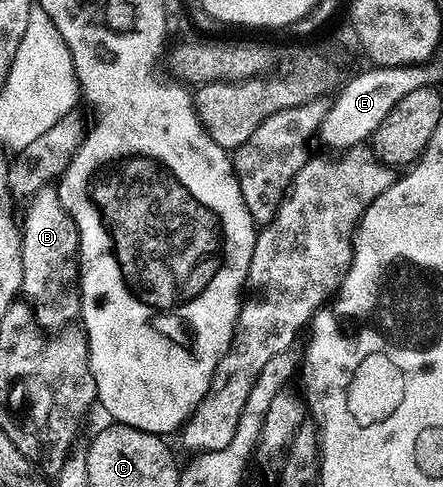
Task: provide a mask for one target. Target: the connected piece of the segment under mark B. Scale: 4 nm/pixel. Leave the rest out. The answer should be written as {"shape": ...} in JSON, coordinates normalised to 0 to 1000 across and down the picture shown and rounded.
{"shape":[[[122,382],[104,384],[102,388],[93,388],[84,398],[79,398],[77,407],[65,413],[65,419],[59,423],[61,444],[50,446],[47,450],[47,489],[52,493],[52,501],[47,503],[47,577],[52,579],[47,591],[47,606],[63,628],[70,630],[72,645],[79,647],[81,661],[88,663],[90,671],[99,682],[106,684],[133,684],[140,671],[151,671],[160,661],[176,657],[181,653],[178,643],[178,472],[174,470],[174,462],[165,454],[165,446],[156,446],[156,437],[147,427],[138,421],[138,413],[133,411],[131,390]]]}

